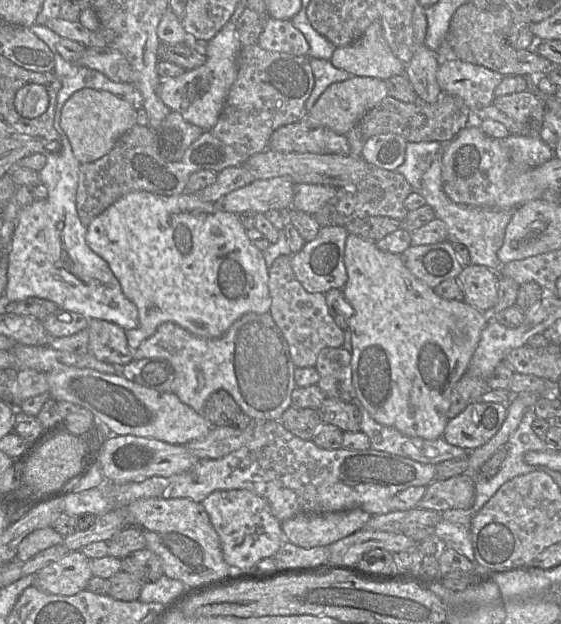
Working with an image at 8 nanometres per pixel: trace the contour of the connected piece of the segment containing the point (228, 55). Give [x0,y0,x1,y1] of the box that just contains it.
[158,21,242,131]

